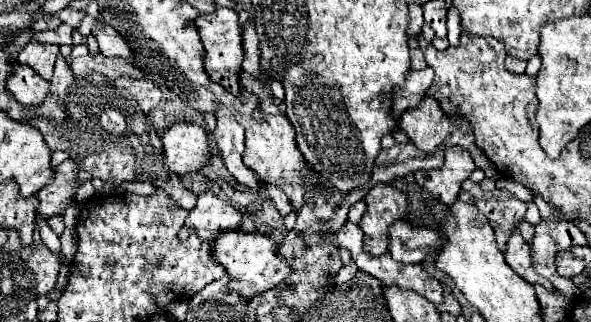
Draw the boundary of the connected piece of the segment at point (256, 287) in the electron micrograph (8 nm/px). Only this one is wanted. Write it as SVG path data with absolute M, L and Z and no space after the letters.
M230 230L230 232L218 234L216 240L212 242L212 258L224 266L230 278L228 290L238 292L240 298L244 300L252 300L256 294L264 294L266 290L280 284L288 276L288 266L284 266L284 262L276 258L276 248L278 244L262 234L256 234L256 232L244 234L238 230L234 232Z

